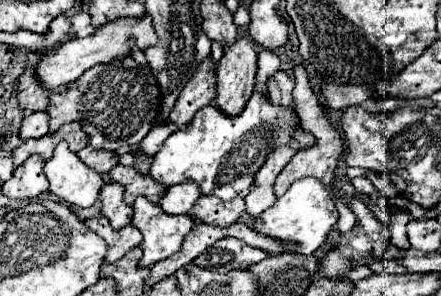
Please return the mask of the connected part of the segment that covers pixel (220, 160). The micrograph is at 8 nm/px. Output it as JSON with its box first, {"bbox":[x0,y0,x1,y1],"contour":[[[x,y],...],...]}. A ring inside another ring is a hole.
{"bbox":[150,95,296,201],"contour":[[[252,95],[242,115],[234,119],[222,117],[222,111],[214,105],[202,107],[192,125],[186,131],[172,133],[152,157],[150,177],[166,189],[190,179],[198,183],[202,195],[216,195],[224,201],[234,199],[254,183],[254,175],[258,167],[262,167],[266,151],[270,151],[274,143],[292,141],[290,127],[294,127],[294,123],[296,117],[292,111],[274,107],[268,97],[262,99],[262,95]]]}

